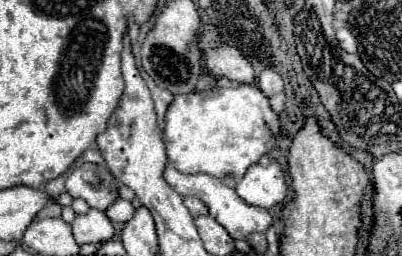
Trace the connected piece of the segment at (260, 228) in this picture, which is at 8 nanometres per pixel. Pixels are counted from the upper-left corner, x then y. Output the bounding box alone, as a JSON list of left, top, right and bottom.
[163,166,271,238]

